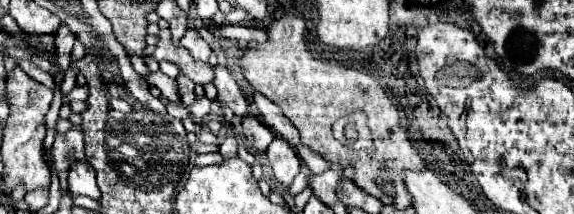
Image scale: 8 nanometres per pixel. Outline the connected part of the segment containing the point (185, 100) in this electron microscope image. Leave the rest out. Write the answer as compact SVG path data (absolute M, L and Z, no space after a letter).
M177 75L177 77L175 77L175 83L177 83L177 89L179 89L181 103L183 103L185 107L193 105L193 101L195 101L195 91L193 91L195 83L193 83L191 79L187 79L185 75Z

